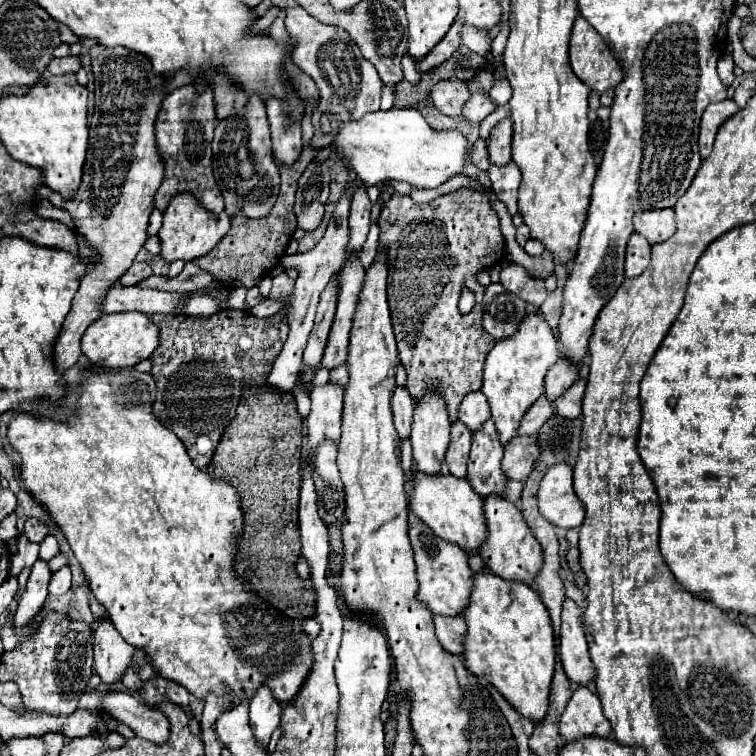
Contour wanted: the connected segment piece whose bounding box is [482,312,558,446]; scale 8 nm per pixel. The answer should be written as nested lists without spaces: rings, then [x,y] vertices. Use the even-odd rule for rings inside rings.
[[[530,312],[522,322],[520,330],[490,350],[484,362],[484,384],[482,394],[488,398],[492,418],[496,424],[498,440],[506,446],[514,436],[518,436],[520,420],[526,410],[544,394],[544,376],[548,368],[558,360],[558,342],[552,336],[550,326],[536,312]]]

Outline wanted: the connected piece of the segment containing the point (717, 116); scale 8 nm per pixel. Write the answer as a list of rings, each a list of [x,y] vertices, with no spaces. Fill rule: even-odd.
[[[726,98],[722,102],[716,102],[716,104],[710,104],[702,116],[702,124],[700,124],[700,140],[698,140],[698,146],[700,146],[700,156],[702,160],[710,156],[712,152],[712,144],[714,144],[714,136],[718,132],[718,128],[722,126],[722,122],[726,122],[728,118],[732,118],[740,108],[736,106],[734,100]]]

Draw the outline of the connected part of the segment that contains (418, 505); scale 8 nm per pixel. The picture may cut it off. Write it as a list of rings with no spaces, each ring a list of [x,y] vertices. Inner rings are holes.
[[[420,474],[412,476],[412,496],[410,510],[444,542],[452,542],[460,546],[464,552],[480,554],[482,544],[488,540],[486,534],[486,516],[484,516],[484,498],[478,498],[470,484],[464,478],[438,476],[438,478],[422,478]]]

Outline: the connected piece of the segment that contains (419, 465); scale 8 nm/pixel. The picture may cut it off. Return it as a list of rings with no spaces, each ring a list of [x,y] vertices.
[[[428,392],[426,398],[416,404],[410,442],[414,450],[412,470],[426,476],[440,474],[450,442],[450,422],[446,404],[438,392]]]

